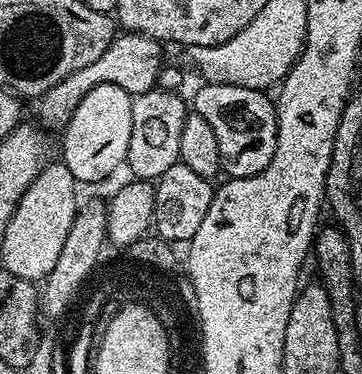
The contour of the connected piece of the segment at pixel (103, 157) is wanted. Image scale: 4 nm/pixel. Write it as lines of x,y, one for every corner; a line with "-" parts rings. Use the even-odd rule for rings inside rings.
98,84
77,102
77,110
62,129
63,156
61,163
80,184
95,184
111,176
127,163
129,134
133,134
133,106
131,95
116,84

